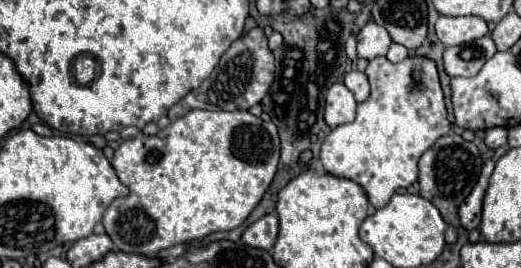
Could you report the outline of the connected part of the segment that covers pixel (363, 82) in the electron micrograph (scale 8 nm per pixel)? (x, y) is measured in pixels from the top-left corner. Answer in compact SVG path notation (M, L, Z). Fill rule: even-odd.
M351 70L345 74L345 86L353 92L357 102L365 102L369 98L369 80L363 72Z

